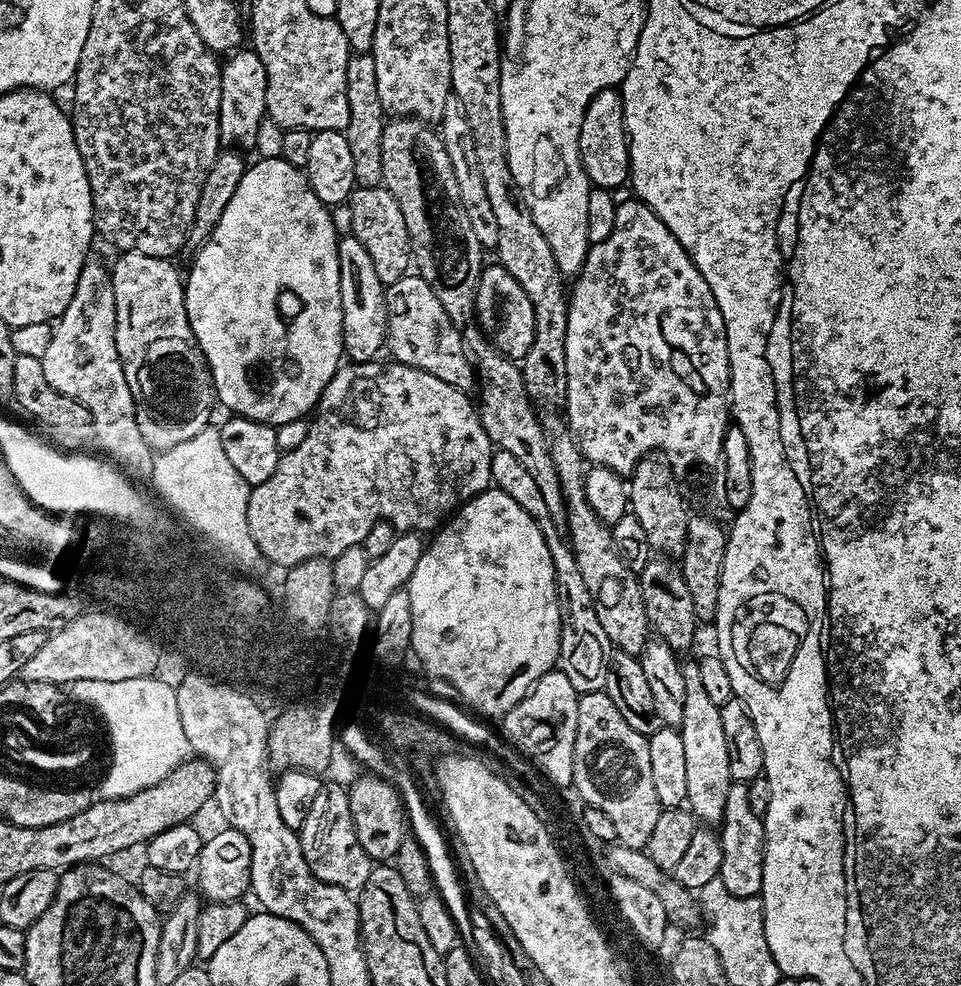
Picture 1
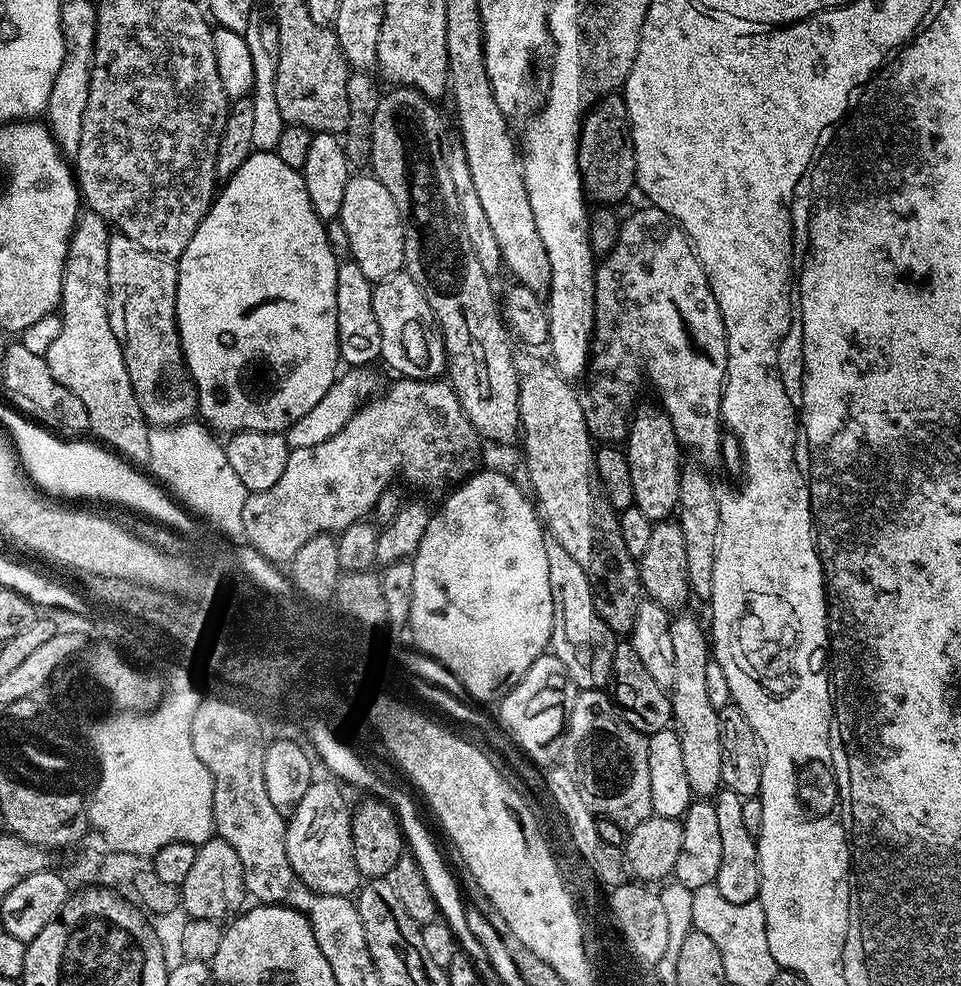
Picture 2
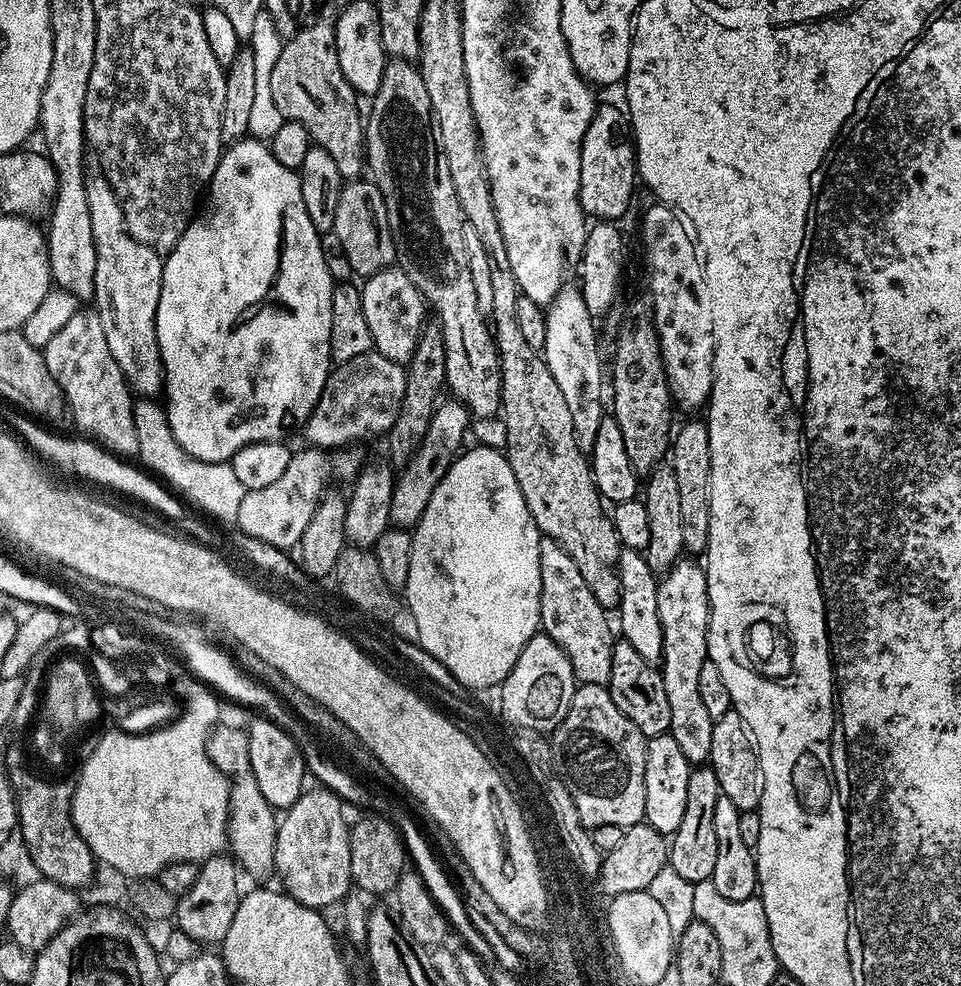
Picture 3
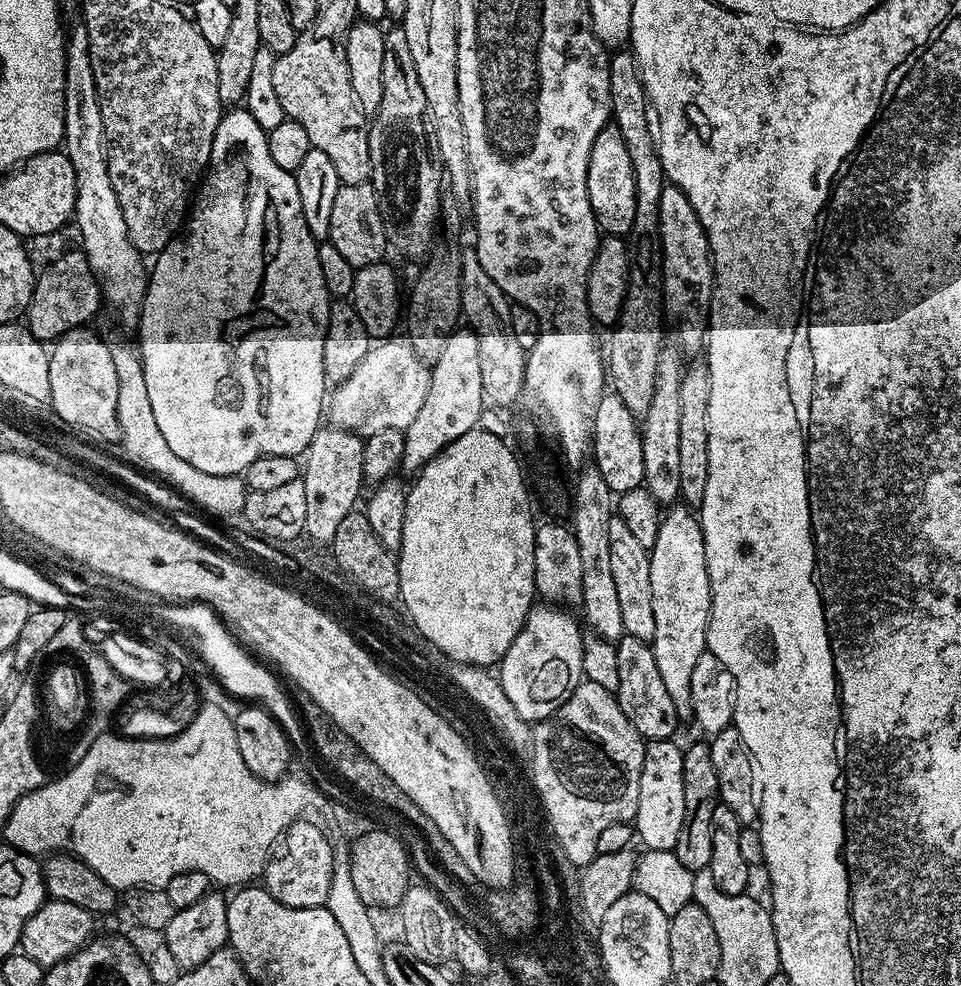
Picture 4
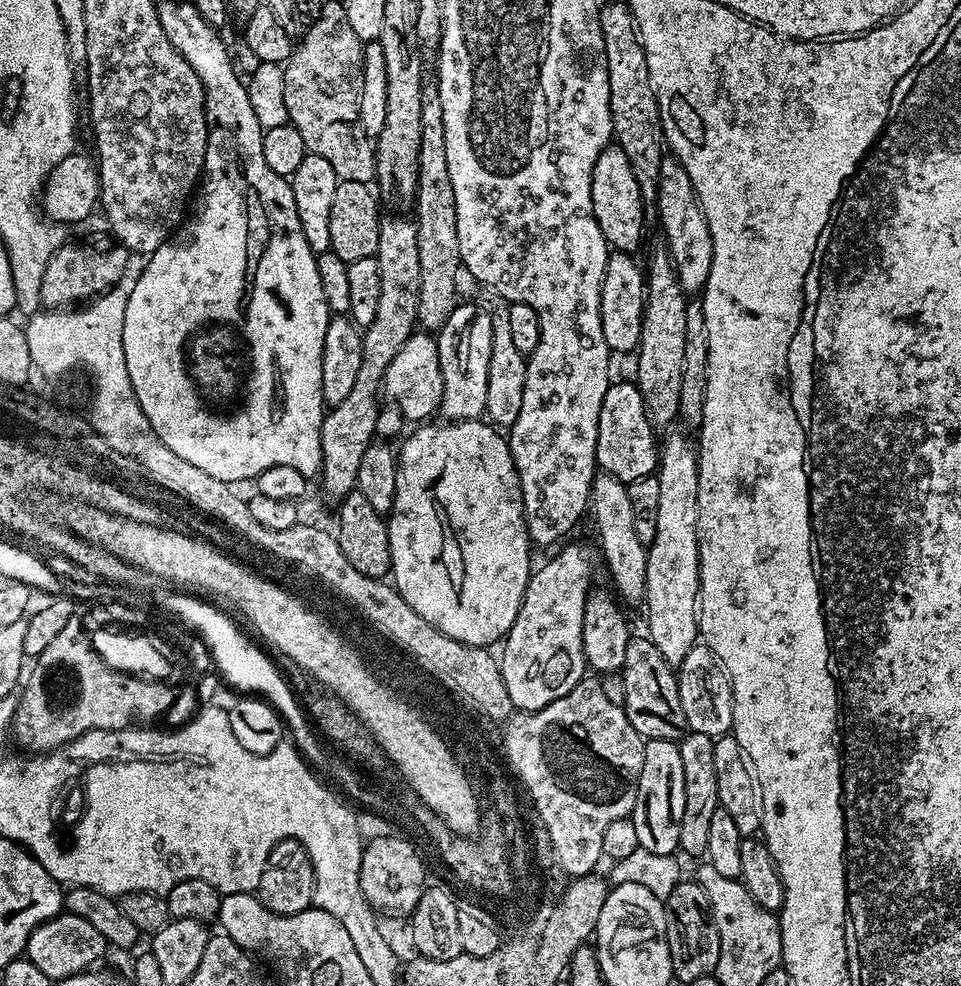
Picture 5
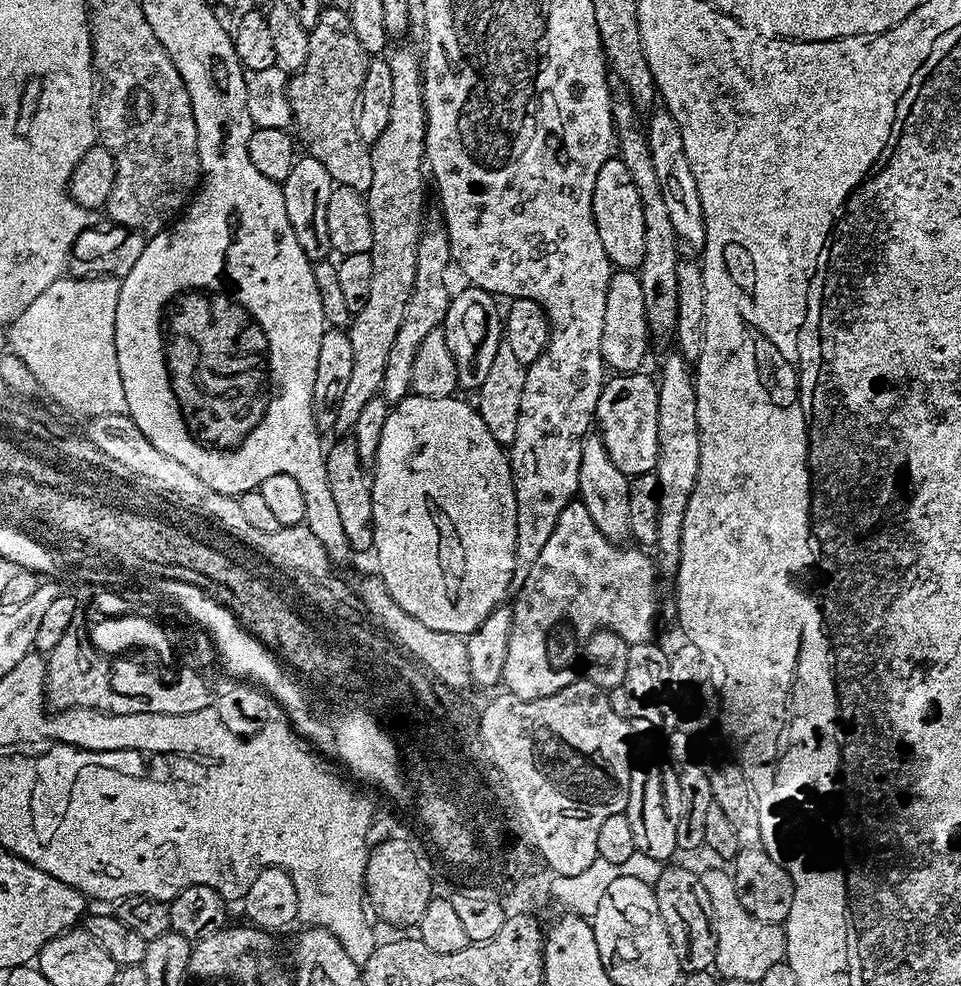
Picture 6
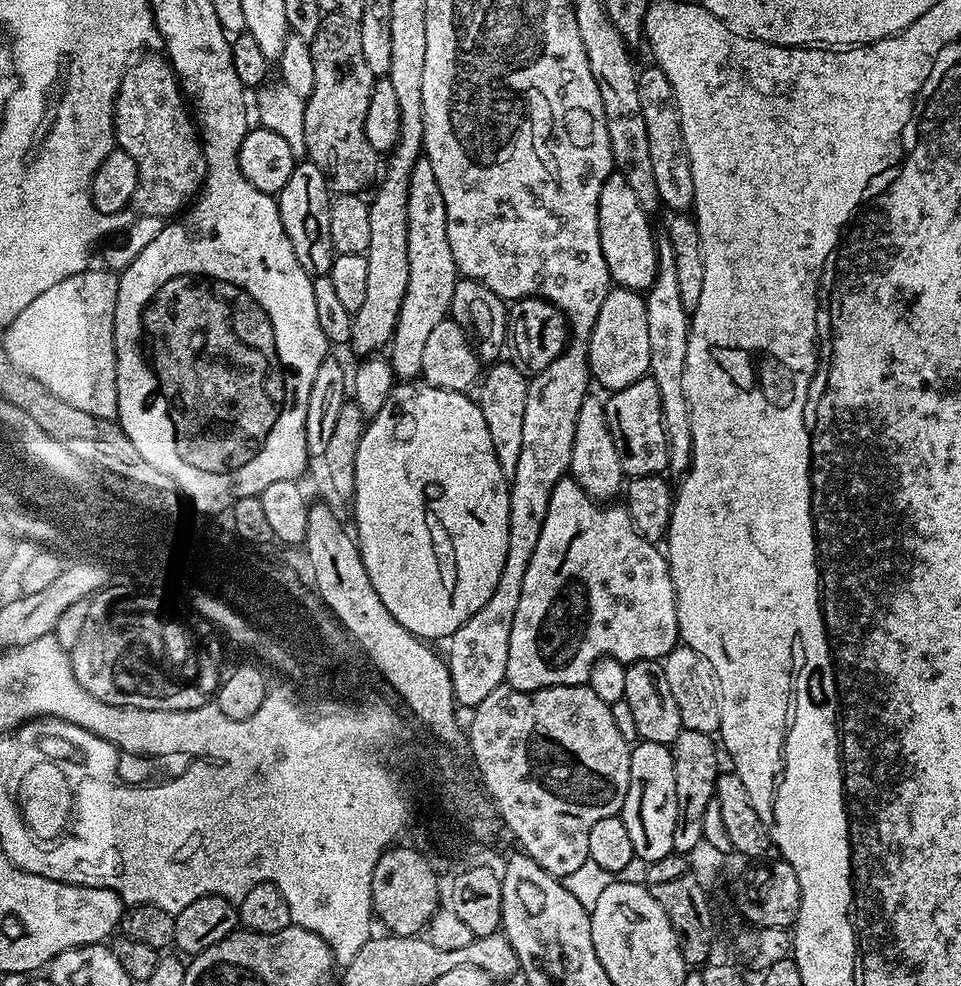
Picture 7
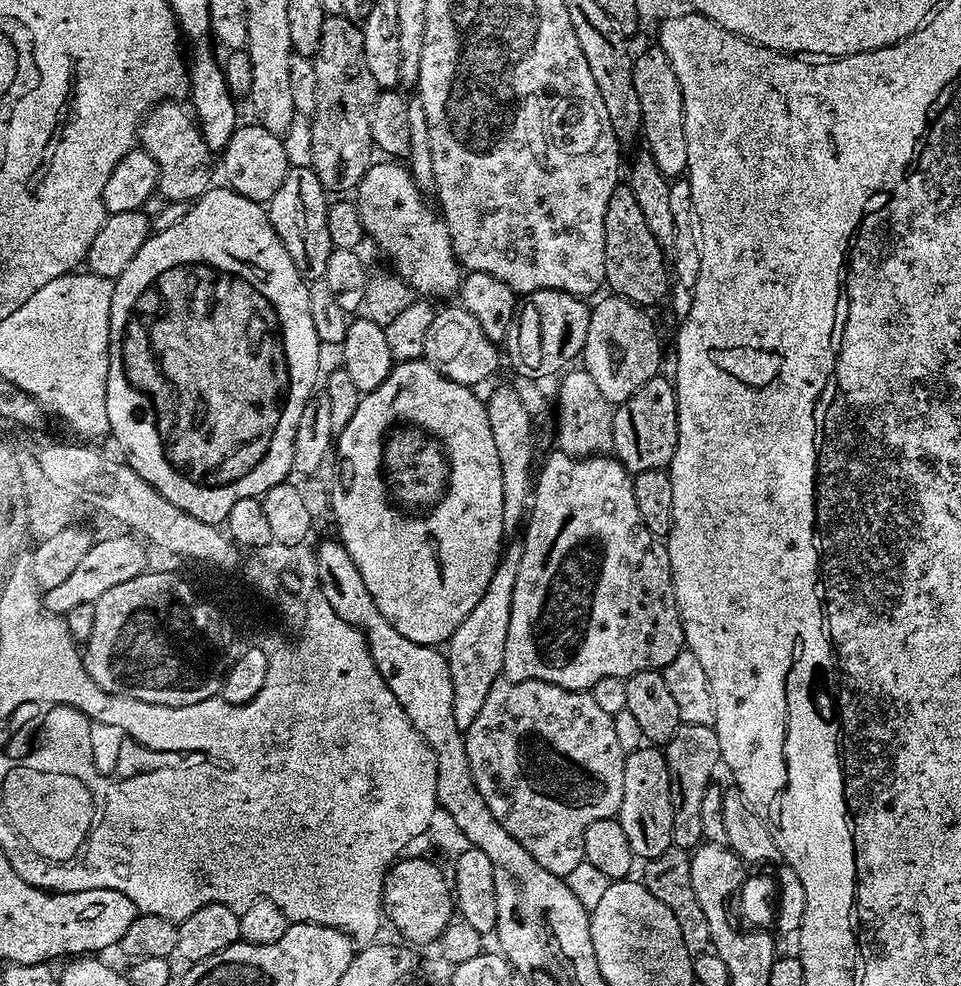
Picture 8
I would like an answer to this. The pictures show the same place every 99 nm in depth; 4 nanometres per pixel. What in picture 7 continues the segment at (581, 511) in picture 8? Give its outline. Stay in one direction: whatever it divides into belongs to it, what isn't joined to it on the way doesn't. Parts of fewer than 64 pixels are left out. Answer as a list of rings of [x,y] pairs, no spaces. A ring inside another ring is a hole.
[[[565,478],[554,486],[554,490],[550,494],[550,506],[546,506],[546,518],[542,522],[542,534],[538,534],[538,546],[534,546],[534,554],[530,558],[530,566],[526,566],[526,578],[522,578],[522,598],[518,598],[518,610],[514,610],[514,626],[510,630],[510,654],[506,658],[506,674],[504,675],[507,687],[514,690],[522,690],[523,692],[533,692],[539,688],[553,688],[559,684],[587,684],[588,675],[590,674],[590,666],[594,666],[594,662],[603,656],[613,656],[616,660],[620,660],[626,666],[633,664],[635,660],[658,660],[663,661],[664,657],[677,647],[678,633],[678,614],[676,613],[676,591],[672,585],[672,575],[668,569],[667,555],[657,545],[652,544],[646,538],[642,538],[642,534],[638,534],[638,530],[634,526],[634,522],[630,518],[627,507],[612,508],[616,506],[605,506],[599,500],[593,500],[586,494],[586,490],[582,490],[582,486],[578,486],[576,481],[571,478]]]

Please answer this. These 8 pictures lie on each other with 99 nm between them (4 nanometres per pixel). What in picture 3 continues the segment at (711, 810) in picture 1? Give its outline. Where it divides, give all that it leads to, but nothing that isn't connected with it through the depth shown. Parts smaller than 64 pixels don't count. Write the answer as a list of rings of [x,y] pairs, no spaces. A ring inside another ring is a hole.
[[[695,559],[677,560],[673,568],[663,573],[658,586],[658,614],[662,622],[662,650],[664,651],[660,673],[666,686],[666,702],[670,702],[668,732],[674,738],[674,742],[678,742],[682,754],[686,754],[689,765],[700,766],[708,760],[710,738],[714,734],[714,726],[706,705],[702,702],[700,691],[698,691],[698,677],[702,666],[708,661],[708,573],[701,565],[699,568],[692,560]]]

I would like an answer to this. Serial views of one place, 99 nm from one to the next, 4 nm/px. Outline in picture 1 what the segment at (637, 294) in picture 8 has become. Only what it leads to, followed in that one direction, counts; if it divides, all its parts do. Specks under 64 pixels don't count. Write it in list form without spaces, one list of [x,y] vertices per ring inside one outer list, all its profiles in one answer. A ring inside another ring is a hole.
[[[607,88],[598,94],[586,106],[586,114],[582,118],[582,130],[578,134],[578,146],[580,147],[580,166],[588,176],[589,181],[595,187],[617,190],[629,183],[628,171],[628,131],[624,125],[624,111],[622,110],[622,98],[616,88]]]

